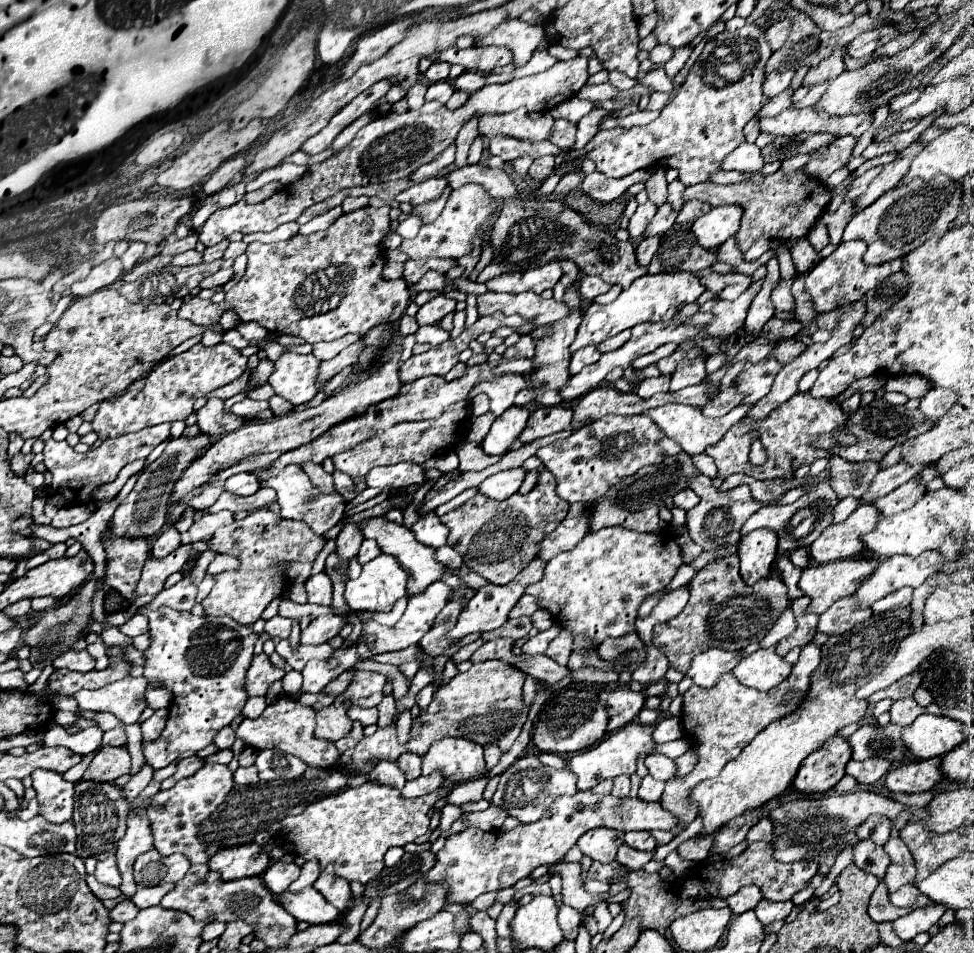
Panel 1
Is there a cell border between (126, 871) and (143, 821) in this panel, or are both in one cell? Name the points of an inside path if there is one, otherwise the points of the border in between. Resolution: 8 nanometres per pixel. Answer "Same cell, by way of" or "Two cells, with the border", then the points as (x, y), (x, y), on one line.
Same cell, by way of (125, 854)

